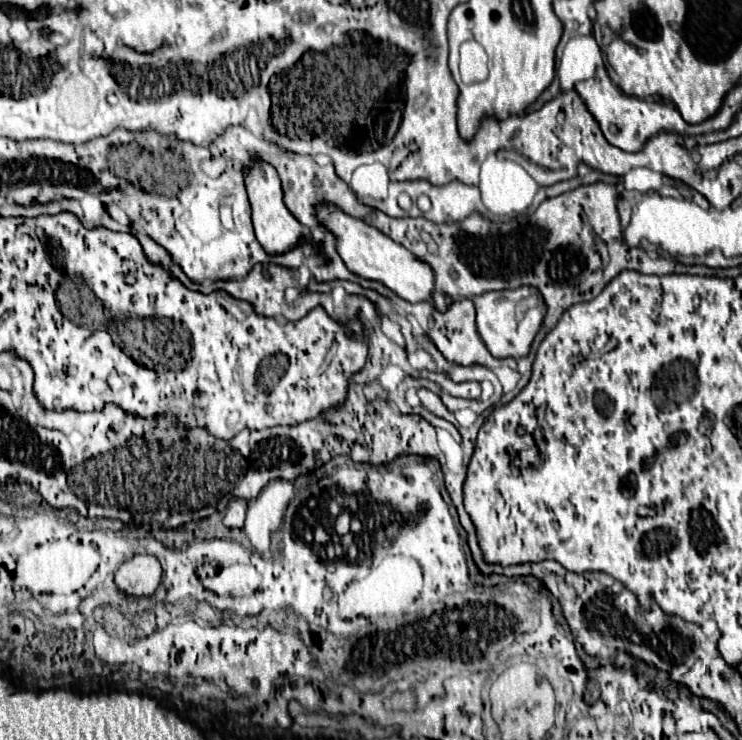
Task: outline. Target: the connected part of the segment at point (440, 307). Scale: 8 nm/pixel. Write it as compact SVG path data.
M433 290L431 296L429 296L429 302L431 302L431 306L433 306L437 312L447 312L455 300L453 300L451 296L439 292L439 290Z

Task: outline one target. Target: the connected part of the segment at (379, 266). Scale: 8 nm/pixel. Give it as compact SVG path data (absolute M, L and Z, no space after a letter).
M327 208L319 212L319 220L323 220L323 224L327 224L327 228L335 232L335 236L339 236L337 240L339 256L345 260L347 268L359 274L361 278L383 282L383 286L387 286L407 302L423 302L427 300L431 288L435 288L431 268L415 260L415 256L411 256L407 248L393 242L389 236L385 236L377 228L363 224L363 220L355 220L353 216L343 216L343 212L327 212Z

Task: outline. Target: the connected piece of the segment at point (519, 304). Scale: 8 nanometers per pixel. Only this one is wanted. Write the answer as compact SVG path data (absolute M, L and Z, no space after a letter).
M523 286L517 290L485 292L469 298L475 306L475 328L491 356L495 358L523 358L529 354L531 342L543 322L545 304L535 288Z

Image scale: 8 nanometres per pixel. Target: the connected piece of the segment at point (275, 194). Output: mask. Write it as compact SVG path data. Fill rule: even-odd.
M257 160L247 170L247 194L249 194L249 202L251 202L251 210L253 210L255 234L257 234L259 244L263 246L263 250L271 256L277 256L277 254L285 254L291 248L299 246L299 240L303 238L303 226L285 206L281 180L277 176L277 170L271 164Z

